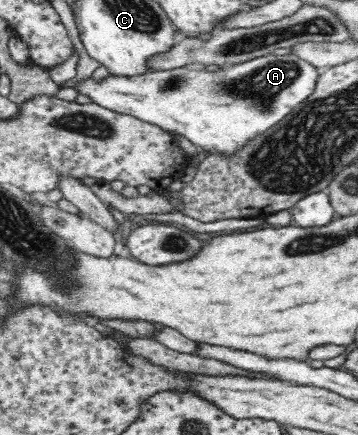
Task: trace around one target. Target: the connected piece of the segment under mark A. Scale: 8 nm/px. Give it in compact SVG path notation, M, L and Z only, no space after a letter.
M296 54L264 55L256 59L226 67L184 66L178 69L148 72L132 77L108 75L102 79L92 76L76 81L72 86L78 94L89 97L92 102L106 109L137 117L169 131L180 133L195 146L214 153L236 153L246 141L264 133L278 123L298 104L314 93L320 69L310 65Z

